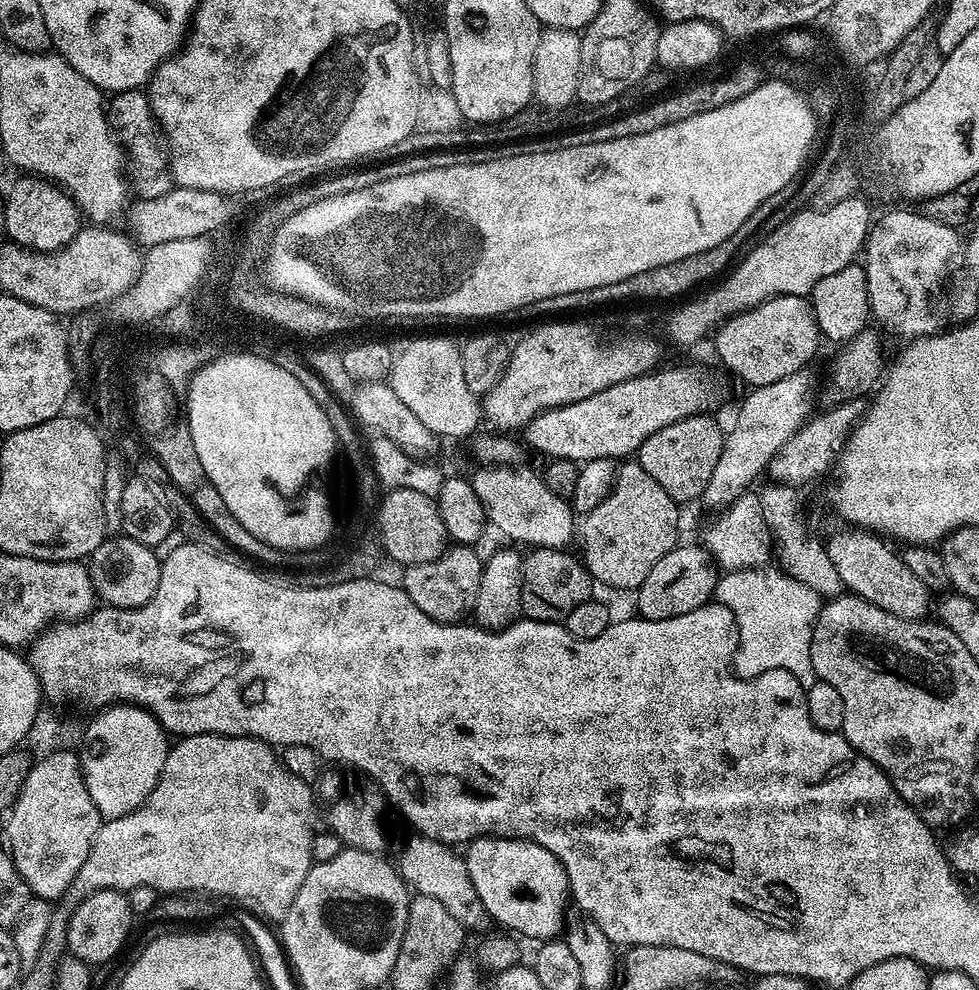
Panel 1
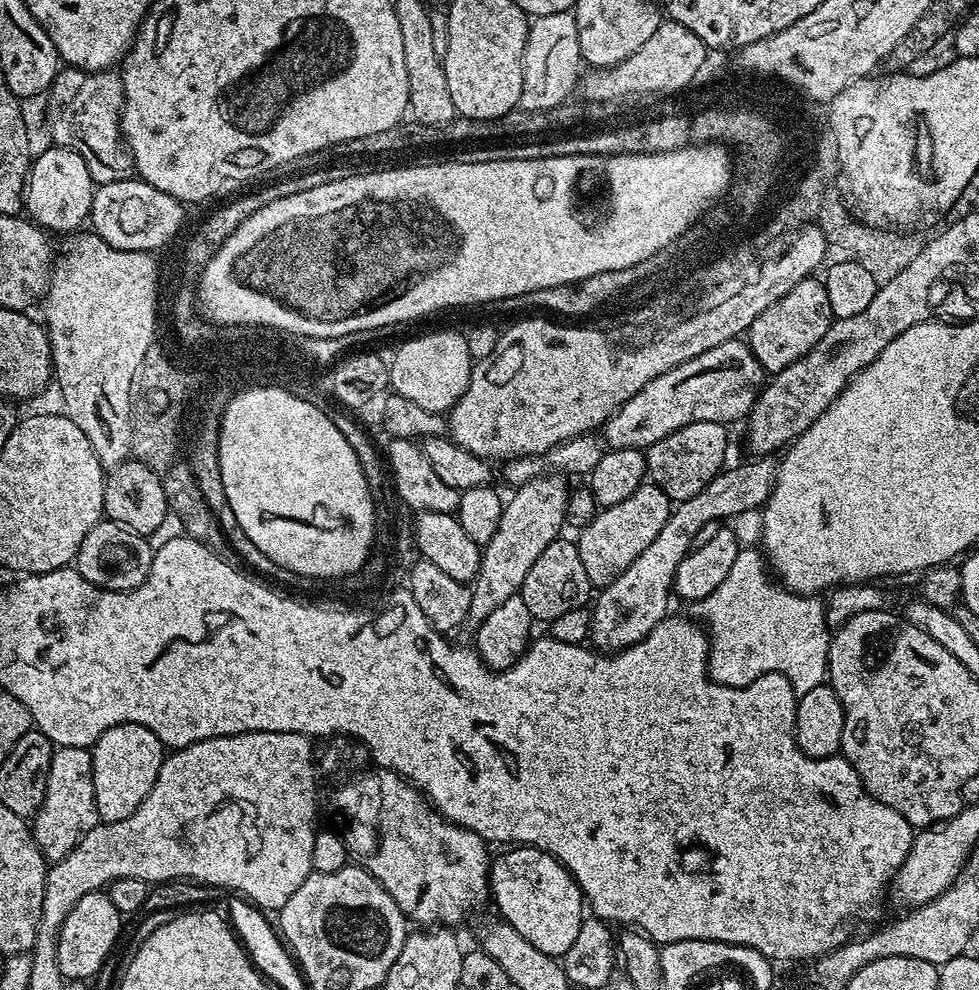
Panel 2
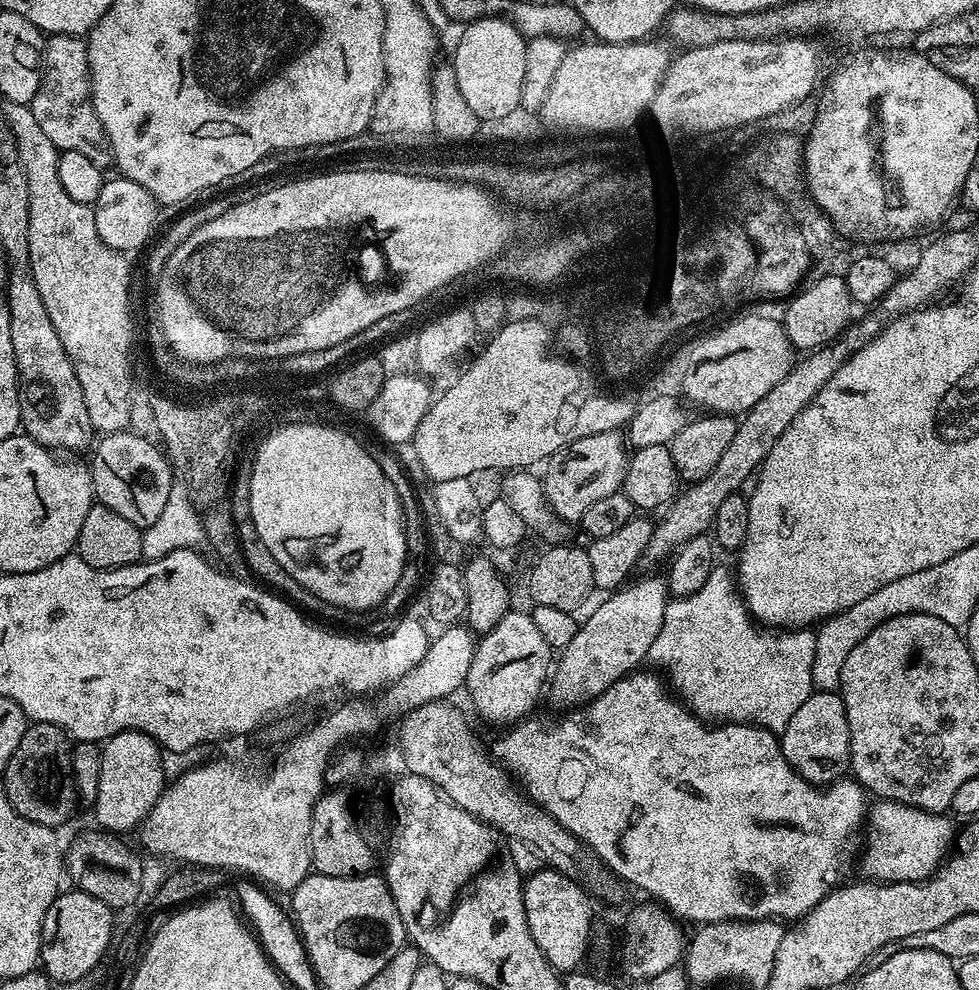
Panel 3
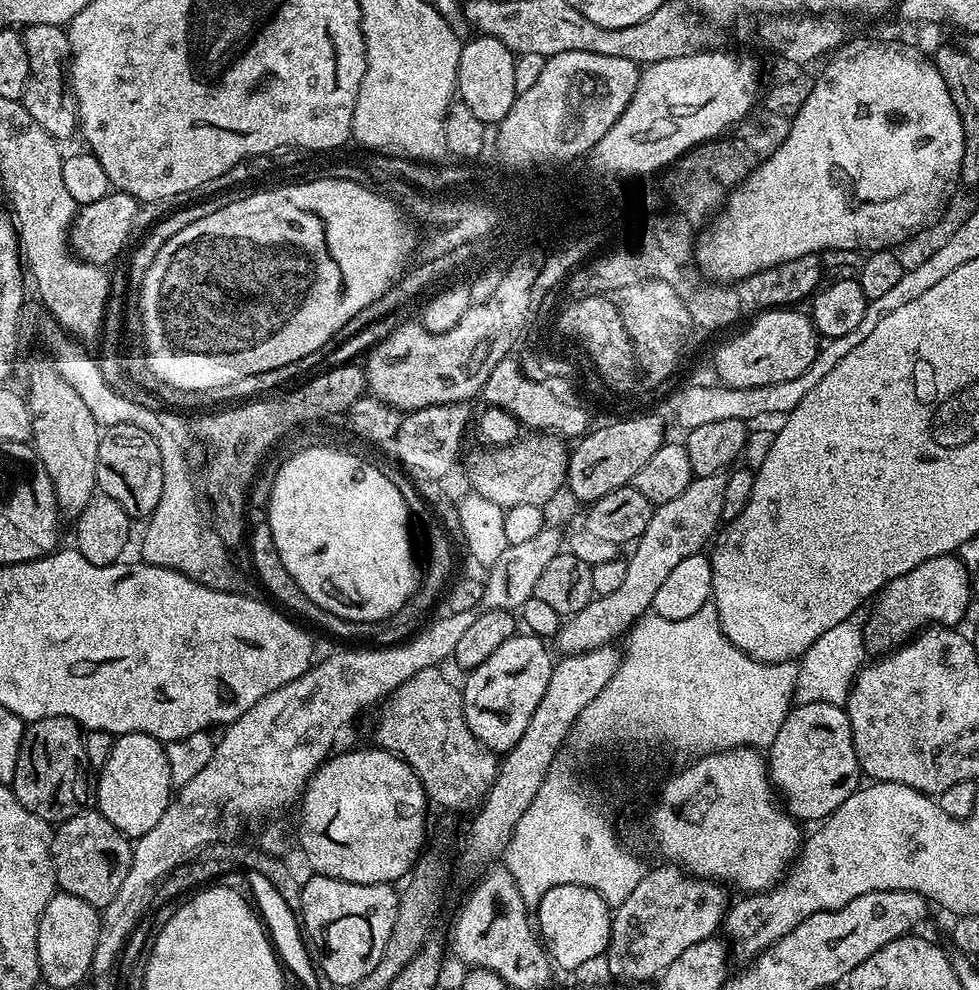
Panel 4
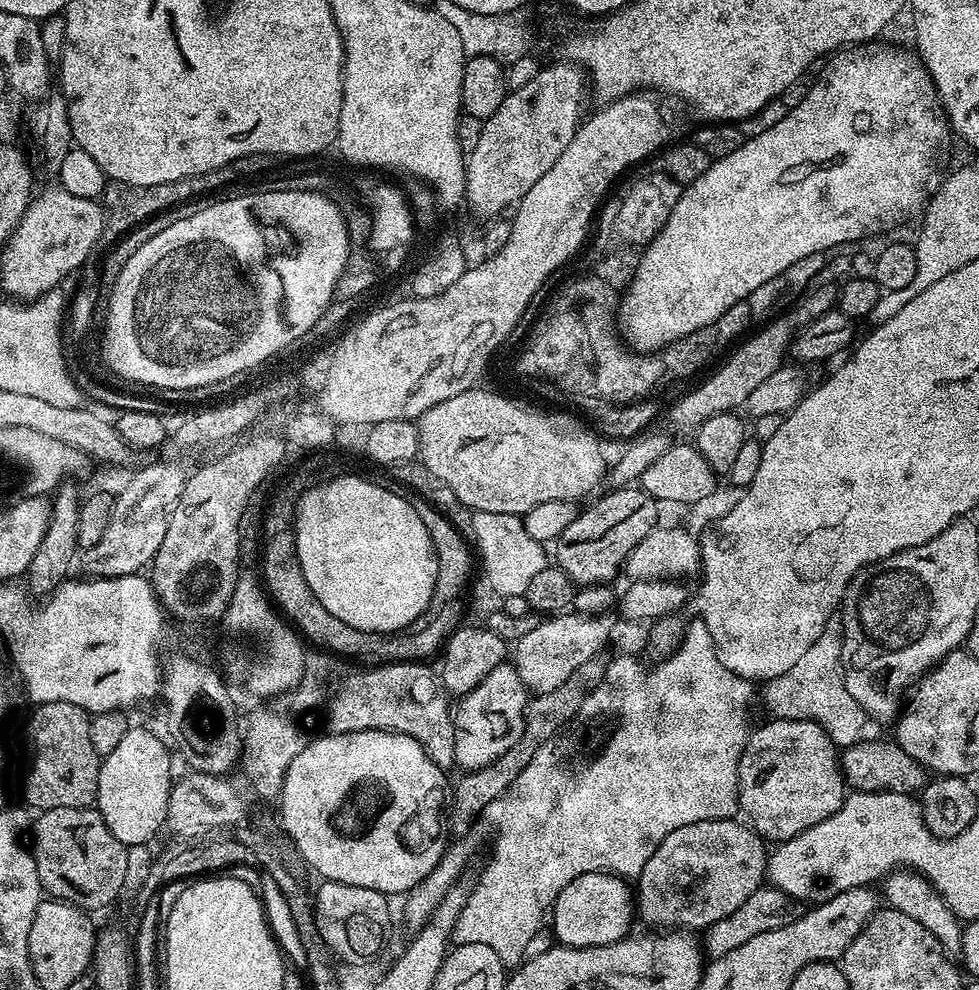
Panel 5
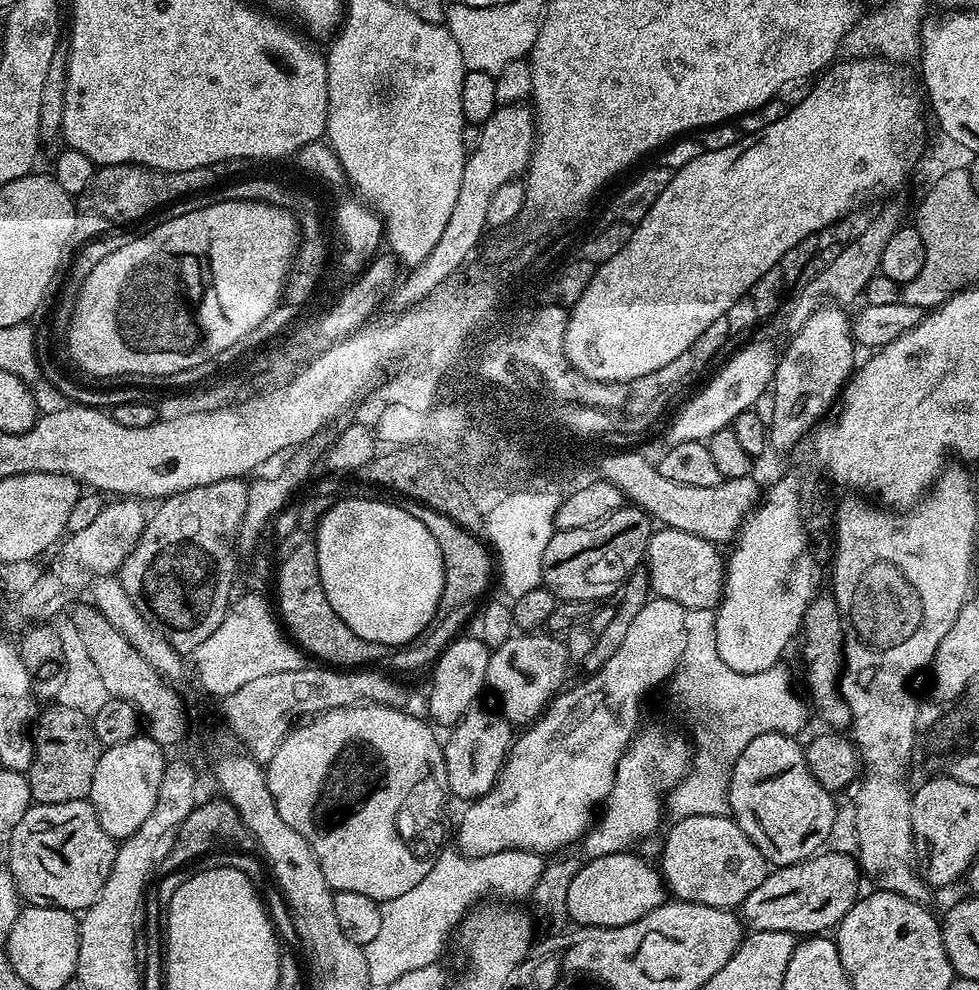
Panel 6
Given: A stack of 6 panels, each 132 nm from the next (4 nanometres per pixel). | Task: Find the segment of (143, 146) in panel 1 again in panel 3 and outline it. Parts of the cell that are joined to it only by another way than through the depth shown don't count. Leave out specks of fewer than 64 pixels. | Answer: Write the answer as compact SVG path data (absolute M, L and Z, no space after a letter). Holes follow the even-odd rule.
M78 36L47 37L44 46L44 67L40 73L38 94L34 94L31 110L46 138L60 152L86 154L100 169L113 163L112 150L104 127L92 101L92 71L88 68L88 45Z

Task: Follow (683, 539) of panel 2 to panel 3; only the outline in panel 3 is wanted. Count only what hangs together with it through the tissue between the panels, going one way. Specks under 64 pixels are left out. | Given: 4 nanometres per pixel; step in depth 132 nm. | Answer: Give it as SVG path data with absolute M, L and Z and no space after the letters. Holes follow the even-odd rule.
M644 576L641 580L633 579L623 586L615 589L585 620L582 620L578 634L570 641L570 646L566 646L559 653L554 664L554 671L550 676L550 692L557 696L564 704L581 705L583 702L592 700L593 697L605 692L607 688L612 688L614 682L618 682L629 672L637 671L641 667L643 660L649 659L654 638L662 630L662 622L666 614L666 606L670 599L670 591L667 583L656 576Z

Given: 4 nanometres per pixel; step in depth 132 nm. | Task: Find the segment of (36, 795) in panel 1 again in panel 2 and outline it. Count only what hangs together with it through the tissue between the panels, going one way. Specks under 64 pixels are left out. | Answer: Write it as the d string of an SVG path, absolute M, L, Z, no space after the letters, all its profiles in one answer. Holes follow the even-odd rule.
M78 746L56 748L50 758L44 804L30 820L33 842L45 860L55 862L70 854L78 841L90 834L90 830L94 830L99 823L101 819L94 798L91 751Z

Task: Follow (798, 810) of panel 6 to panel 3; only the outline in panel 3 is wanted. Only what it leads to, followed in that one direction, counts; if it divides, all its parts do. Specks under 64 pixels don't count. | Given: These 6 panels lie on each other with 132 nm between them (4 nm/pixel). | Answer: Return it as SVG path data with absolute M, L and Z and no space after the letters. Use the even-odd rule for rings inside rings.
M813 691L802 706L790 718L790 722L779 733L780 749L790 766L804 780L817 786L827 786L839 780L849 771L850 726L846 718L846 706L839 691Z

